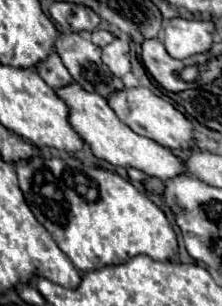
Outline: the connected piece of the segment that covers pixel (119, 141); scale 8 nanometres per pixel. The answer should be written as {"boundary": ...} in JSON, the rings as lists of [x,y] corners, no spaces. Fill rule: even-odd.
{"boundary":[[[75,83],[75,85],[67,85],[67,89],[57,89],[57,95],[71,107],[69,121],[71,121],[73,129],[83,137],[83,141],[93,149],[95,157],[99,157],[115,167],[135,167],[135,169],[139,169],[151,177],[159,177],[163,181],[189,173],[185,161],[179,159],[177,155],[173,155],[171,149],[159,145],[153,139],[133,133],[123,121],[119,121],[119,117],[113,113],[113,109],[107,105],[107,101],[103,97],[99,97],[97,93],[87,93],[81,85]]]}

